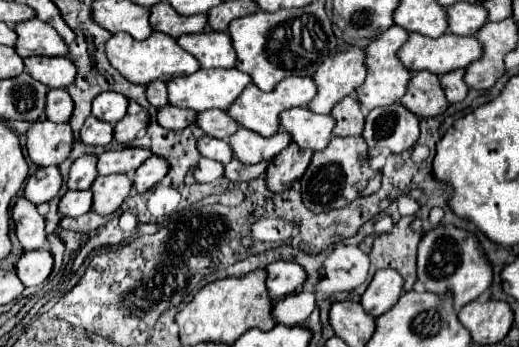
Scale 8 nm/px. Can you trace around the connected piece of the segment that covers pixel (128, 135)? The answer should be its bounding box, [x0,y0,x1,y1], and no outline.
[114,101,150,143]

